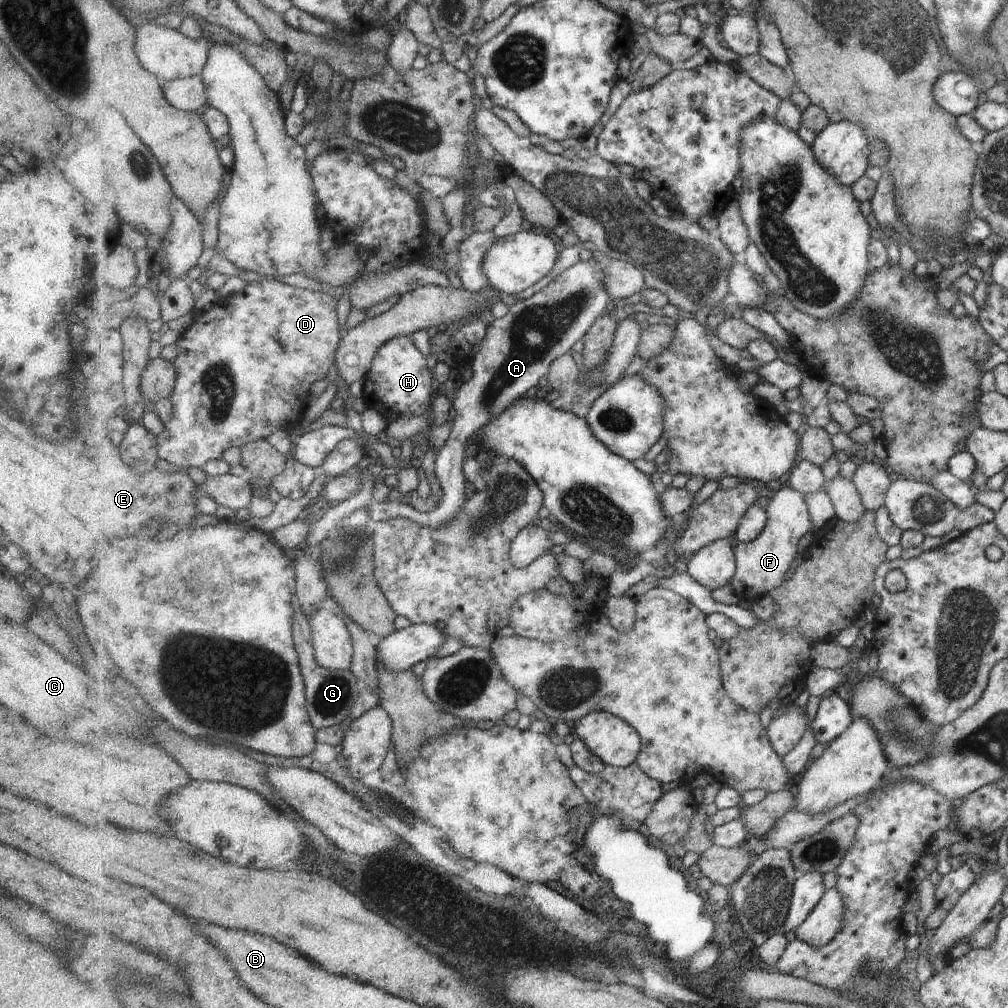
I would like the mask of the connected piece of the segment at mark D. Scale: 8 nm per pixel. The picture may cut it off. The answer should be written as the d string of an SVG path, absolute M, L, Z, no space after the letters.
M264 276L257 281L251 281L245 286L242 293L234 293L226 297L217 299L215 305L208 313L198 311L193 315L193 323L177 339L178 355L174 360L178 377L171 399L174 404L174 417L171 422L165 423L165 429L158 437L158 455L165 461L180 466L183 471L187 468L203 468L206 462L215 459L221 459L223 452L233 448L233 446L242 447L251 441L258 441L271 436L277 430L296 427L301 422L301 416L305 412L307 404L312 395L311 386L317 380L326 380L329 376L329 368L336 362L336 352L342 342L344 335L343 328L338 319L338 299L329 293L321 291L312 291L303 287L294 287L275 280L272 276Z

